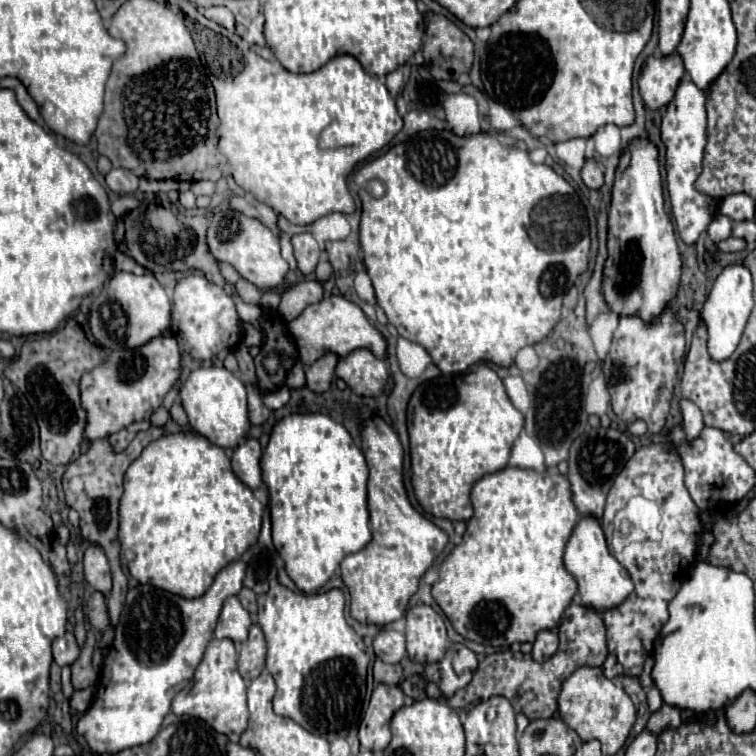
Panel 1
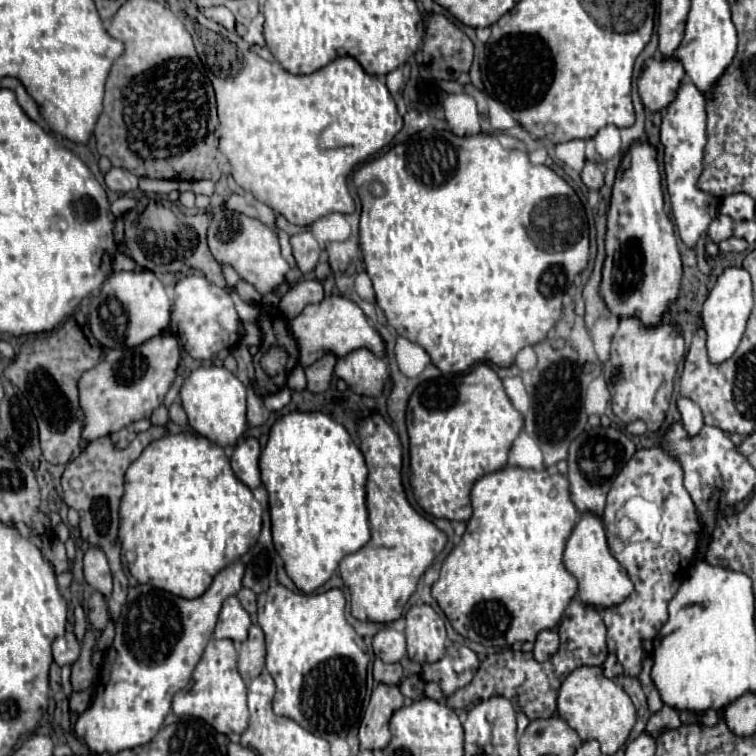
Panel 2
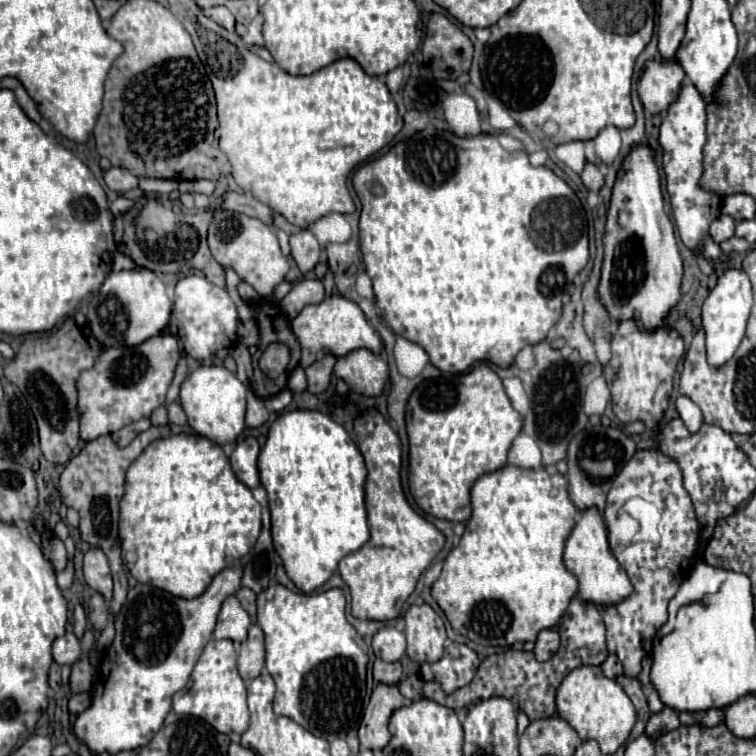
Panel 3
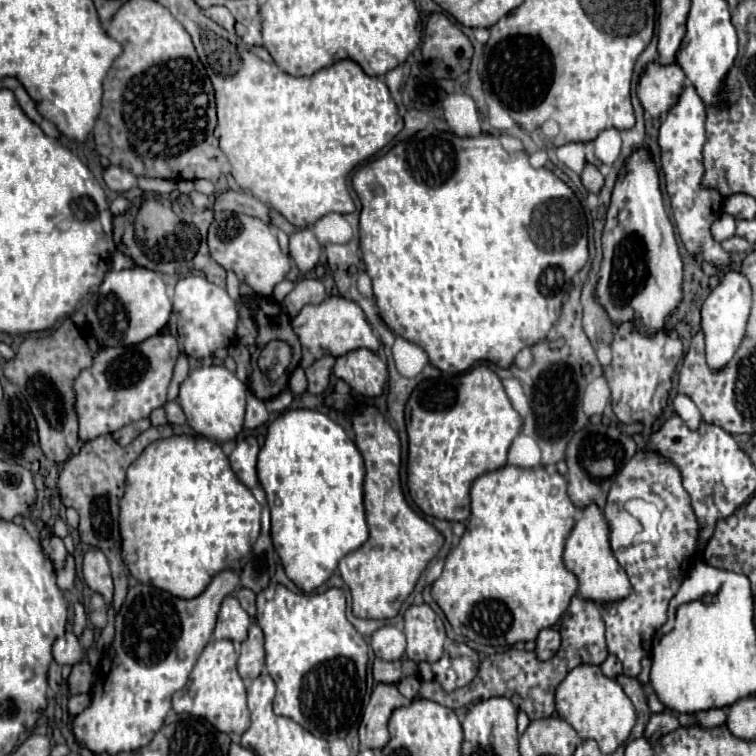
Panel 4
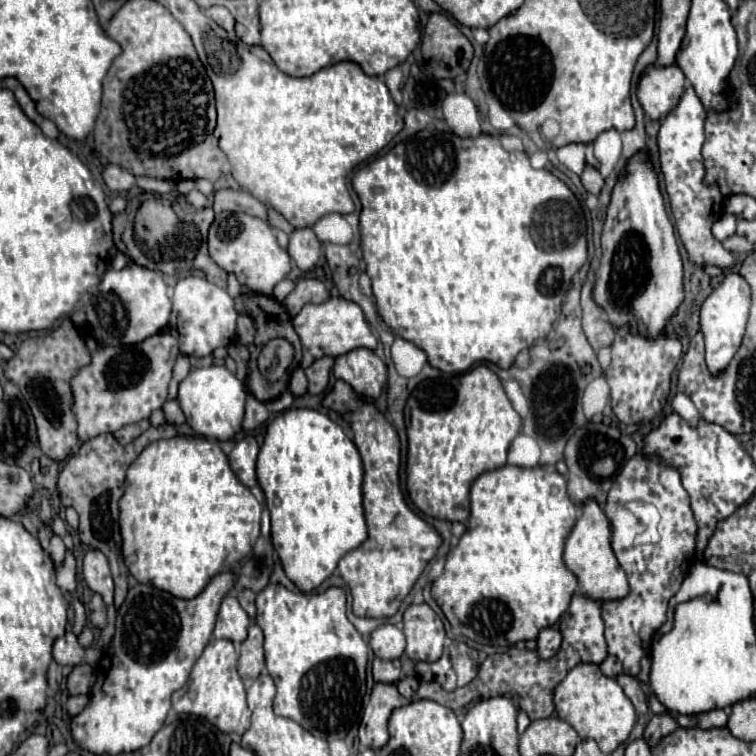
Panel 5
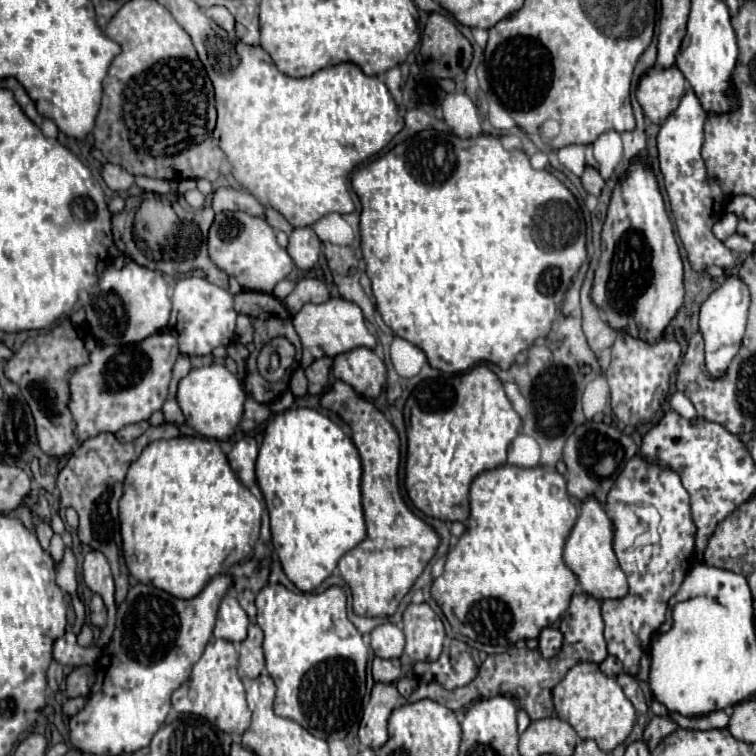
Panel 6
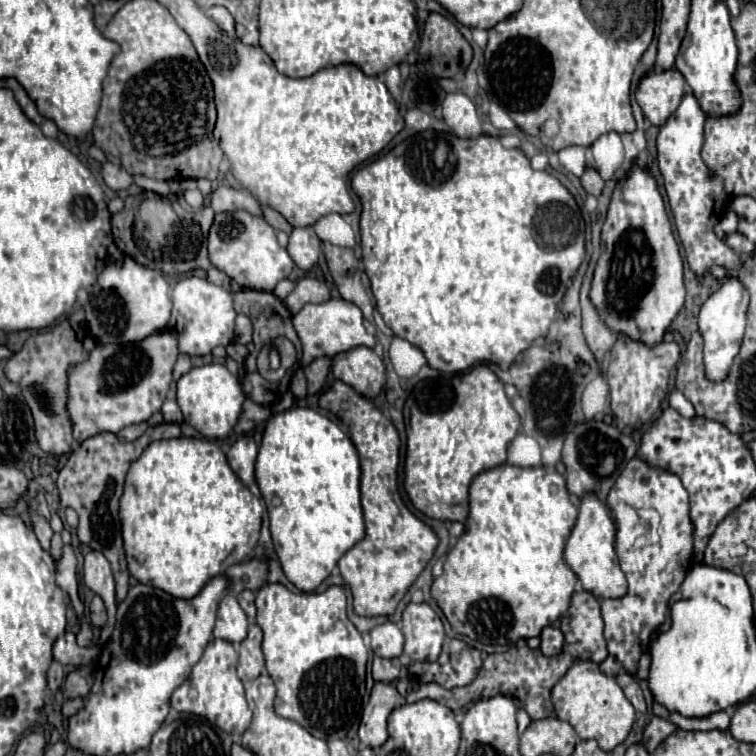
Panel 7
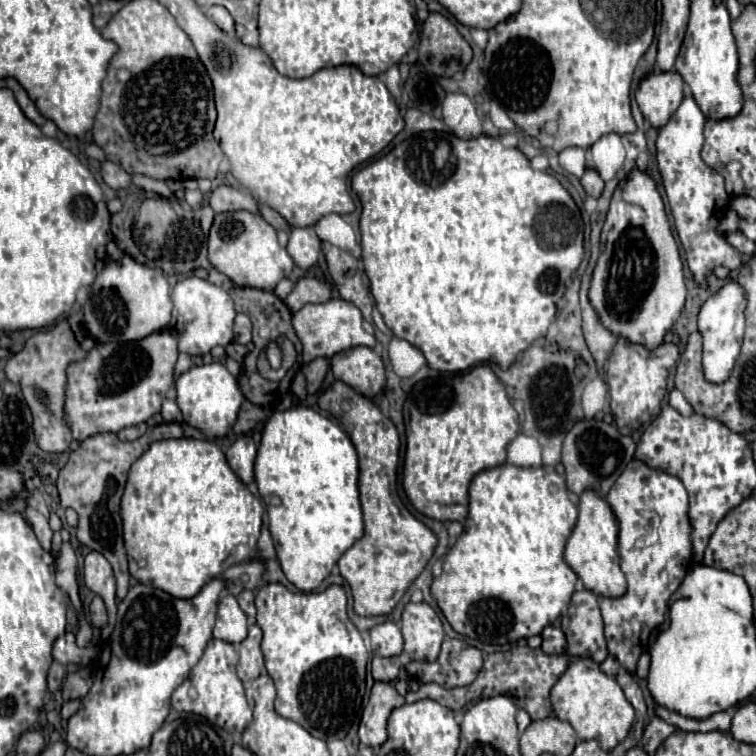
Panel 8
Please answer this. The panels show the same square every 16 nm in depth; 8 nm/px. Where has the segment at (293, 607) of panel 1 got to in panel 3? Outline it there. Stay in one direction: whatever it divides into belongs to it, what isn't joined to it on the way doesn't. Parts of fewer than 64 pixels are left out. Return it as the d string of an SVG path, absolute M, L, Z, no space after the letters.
M272 584L258 594L258 626L266 636L266 668L276 682L274 712L292 718L302 728L328 742L346 738L348 730L360 722L366 696L368 646L364 638L346 620L346 598L340 588L322 594L304 594Z

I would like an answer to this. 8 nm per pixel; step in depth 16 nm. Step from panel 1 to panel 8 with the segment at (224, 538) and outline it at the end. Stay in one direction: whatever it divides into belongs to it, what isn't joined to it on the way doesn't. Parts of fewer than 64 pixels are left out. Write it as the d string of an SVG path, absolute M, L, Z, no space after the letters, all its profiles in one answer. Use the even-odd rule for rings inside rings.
M196 438L160 440L152 444L152 448L132 464L132 472L128 472L122 520L130 574L138 582L156 586L174 598L192 598L206 582L220 576L226 568L248 562L260 538L262 514L264 504L228 468L224 452L214 442ZM140 560L146 562L144 568L138 566Z

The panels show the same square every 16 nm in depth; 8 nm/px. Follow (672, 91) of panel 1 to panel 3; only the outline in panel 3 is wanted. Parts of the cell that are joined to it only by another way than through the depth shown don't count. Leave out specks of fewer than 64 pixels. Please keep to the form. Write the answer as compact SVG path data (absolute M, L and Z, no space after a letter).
M650 60L638 82L638 96L648 114L658 116L666 112L680 94L684 84L684 70L674 62L658 62Z

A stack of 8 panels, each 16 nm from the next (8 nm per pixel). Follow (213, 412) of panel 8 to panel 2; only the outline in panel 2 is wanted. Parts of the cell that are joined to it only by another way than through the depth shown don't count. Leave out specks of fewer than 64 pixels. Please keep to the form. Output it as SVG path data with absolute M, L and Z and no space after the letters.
M202 366L194 370L180 388L182 408L188 416L188 424L214 444L226 446L236 440L248 428L246 424L246 386L224 366Z

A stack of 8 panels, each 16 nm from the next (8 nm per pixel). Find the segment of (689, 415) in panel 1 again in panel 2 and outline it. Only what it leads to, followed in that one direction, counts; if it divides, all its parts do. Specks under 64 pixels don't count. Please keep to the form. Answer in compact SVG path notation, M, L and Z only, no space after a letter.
M680 396L680 398L676 400L676 406L678 406L678 410L680 410L680 416L682 416L682 422L684 422L688 434L694 436L696 432L700 432L700 428L702 428L702 424L704 424L704 422L702 422L702 412L700 412L700 408L694 406L694 402L688 400L688 398L684 398L684 396Z

